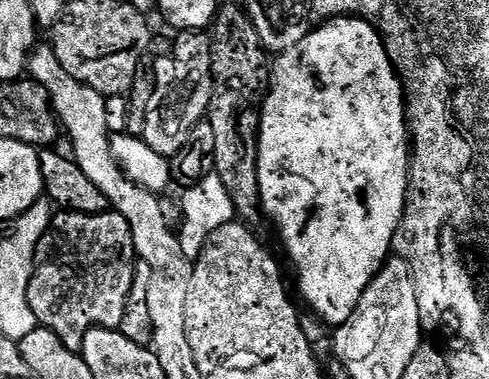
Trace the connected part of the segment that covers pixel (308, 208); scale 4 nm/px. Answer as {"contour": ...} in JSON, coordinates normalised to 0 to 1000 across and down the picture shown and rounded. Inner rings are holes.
{"contour":[[[706,42],[675,47],[652,61],[648,74],[632,77],[601,127],[579,135],[573,153],[554,166],[556,214],[540,285],[532,293],[532,398],[528,401],[528,485],[532,488],[532,538],[538,562],[564,594],[573,628],[581,636],[581,660],[605,710],[605,744],[613,752],[613,776],[632,821],[656,839],[673,863],[695,860],[732,813],[732,792],[748,760],[769,736],[769,720],[785,704],[804,668],[802,636],[810,604],[826,567],[826,530],[834,525],[834,472],[838,467],[838,346],[830,298],[826,232],[818,203],[802,174],[798,148],[785,124],[785,106],[769,77],[748,53]]]}

